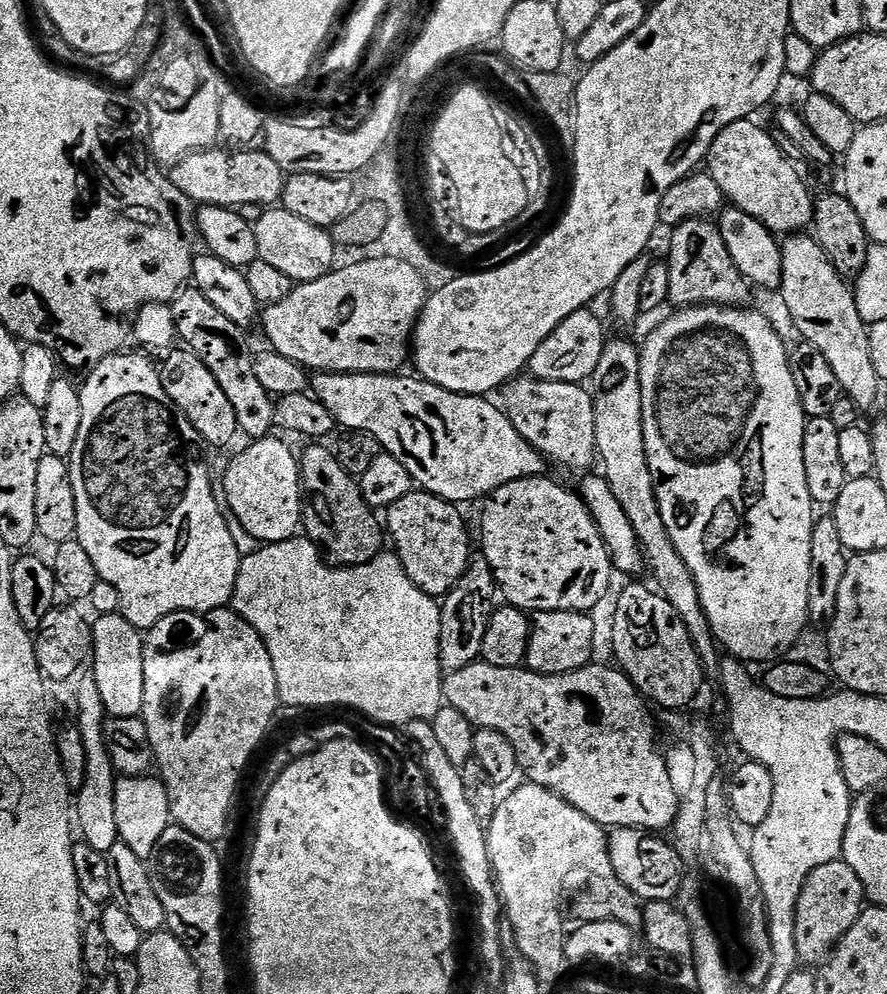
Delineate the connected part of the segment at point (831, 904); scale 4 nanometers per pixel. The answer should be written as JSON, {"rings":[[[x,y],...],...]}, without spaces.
{"rings":[[[844,859],[818,866],[818,870],[814,870],[806,878],[796,906],[794,938],[800,960],[808,966],[819,965],[844,937],[846,930],[850,930],[850,926],[858,922],[865,907],[866,897],[862,882]]]}

